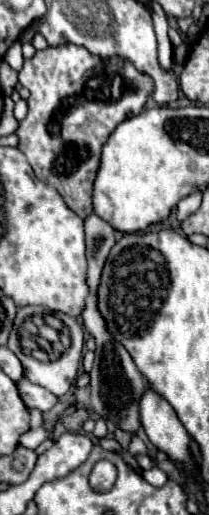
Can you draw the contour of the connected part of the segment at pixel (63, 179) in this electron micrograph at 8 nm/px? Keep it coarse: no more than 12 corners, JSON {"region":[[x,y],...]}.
{"region":[[71,43],[25,61],[19,149],[81,219],[151,79]]}

